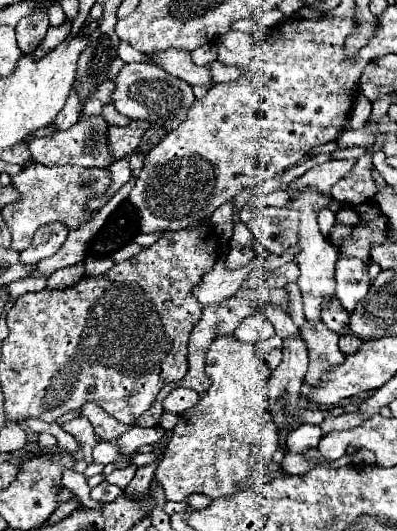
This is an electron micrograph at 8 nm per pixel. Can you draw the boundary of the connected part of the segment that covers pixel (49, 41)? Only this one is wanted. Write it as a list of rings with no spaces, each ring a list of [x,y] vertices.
[[[65,19],[63,25],[57,25],[57,27],[49,27],[45,39],[41,41],[41,45],[35,49],[35,55],[41,57],[45,53],[49,53],[51,49],[55,49],[61,41],[65,41],[65,37],[71,33],[71,21]]]

